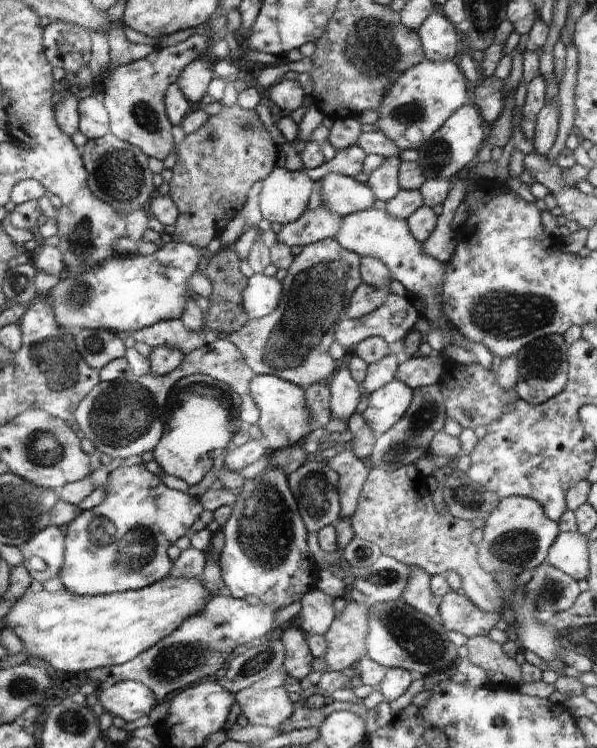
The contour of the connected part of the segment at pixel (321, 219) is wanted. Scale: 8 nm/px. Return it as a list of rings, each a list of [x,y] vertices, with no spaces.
[[[323,204],[315,210],[306,210],[295,222],[282,226],[277,242],[286,246],[309,246],[334,239],[342,228],[343,218]]]

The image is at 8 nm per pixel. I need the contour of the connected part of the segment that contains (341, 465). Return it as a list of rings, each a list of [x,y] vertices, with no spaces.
[[[347,446],[344,452],[338,453],[335,458],[330,459],[328,464],[340,476],[341,516],[339,518],[352,518],[370,468],[366,461],[354,455],[350,446]]]

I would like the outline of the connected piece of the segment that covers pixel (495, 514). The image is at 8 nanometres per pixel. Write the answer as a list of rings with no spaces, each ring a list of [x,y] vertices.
[[[519,495],[500,499],[499,506],[488,516],[485,522],[484,527],[482,527],[484,538],[477,544],[477,548],[479,549],[479,563],[492,576],[498,573],[509,573],[518,576],[524,570],[536,569],[546,560],[550,546],[560,535],[558,524],[556,524],[556,521],[550,520],[542,505],[532,498]]]

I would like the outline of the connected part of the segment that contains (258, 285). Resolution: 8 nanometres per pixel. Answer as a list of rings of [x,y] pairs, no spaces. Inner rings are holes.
[[[255,273],[244,292],[244,306],[250,319],[262,319],[279,306],[283,285],[274,276]]]

